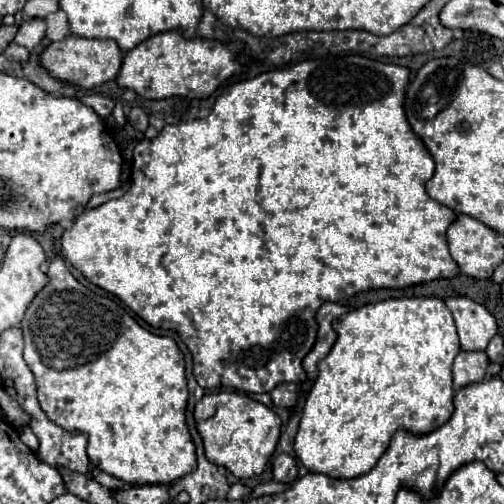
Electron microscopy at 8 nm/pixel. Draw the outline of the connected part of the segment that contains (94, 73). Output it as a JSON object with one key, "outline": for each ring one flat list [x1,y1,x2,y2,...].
{"outline":[[66,36,64,40,50,42,40,54,40,66,60,82,68,82,80,88,94,88,118,76,122,64,122,52,114,40,88,40,82,36]]}

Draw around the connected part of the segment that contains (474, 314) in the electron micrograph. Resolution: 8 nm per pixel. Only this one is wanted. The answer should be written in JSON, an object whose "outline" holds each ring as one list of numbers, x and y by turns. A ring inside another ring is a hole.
{"outline":[[458,296,448,298,446,306,450,308,458,336,460,336,460,348,462,350,484,350,492,336,498,332,494,316,480,304]]}

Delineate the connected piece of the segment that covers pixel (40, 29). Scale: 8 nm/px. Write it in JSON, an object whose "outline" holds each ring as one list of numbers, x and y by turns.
{"outline":[[32,18,18,26,18,34,16,34,14,42,32,50,40,44,44,34,46,34,46,18]]}

